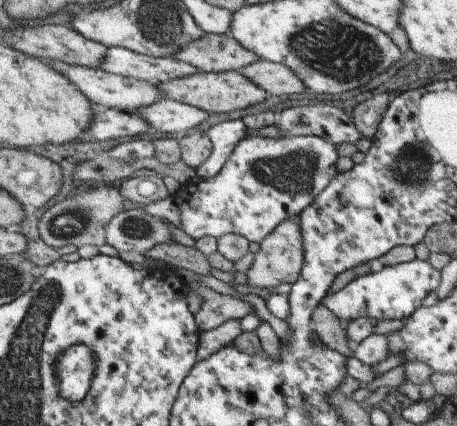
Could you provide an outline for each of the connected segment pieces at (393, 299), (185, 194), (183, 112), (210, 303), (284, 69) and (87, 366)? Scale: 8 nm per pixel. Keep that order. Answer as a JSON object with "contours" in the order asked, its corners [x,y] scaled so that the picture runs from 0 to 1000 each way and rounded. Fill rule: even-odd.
{"contours":[[[[910,606],[891,617],[842,622],[829,638],[781,653],[742,685],[709,697],[702,711],[740,749],[764,756],[788,744],[814,746],[823,756],[893,749],[921,718],[923,704],[952,683],[963,664],[965,636]]],[[[547,315],[527,329],[481,404],[451,423],[418,423],[398,434],[376,460],[394,488],[398,540],[425,563],[442,554],[477,559],[495,547],[516,547],[545,568],[578,563],[617,519],[652,509],[740,408],[737,376],[744,369],[733,338],[691,317],[624,319],[608,326]]],[[[354,232],[298,263],[311,270],[337,305],[363,315],[407,315],[460,277],[457,263],[376,232]]],[[[431,660],[411,667],[411,671],[416,678],[425,678],[444,704],[438,728],[427,737],[429,761],[438,770],[438,779],[477,770],[501,749],[523,746],[527,751],[556,725],[532,704],[514,702],[503,692],[484,692]]],[[[565,138],[530,169],[600,237],[617,221],[656,221],[670,211],[661,185],[624,150]]],[[[158,810],[125,845],[129,923],[136,934],[175,944],[206,883],[208,845],[188,810]]]]}

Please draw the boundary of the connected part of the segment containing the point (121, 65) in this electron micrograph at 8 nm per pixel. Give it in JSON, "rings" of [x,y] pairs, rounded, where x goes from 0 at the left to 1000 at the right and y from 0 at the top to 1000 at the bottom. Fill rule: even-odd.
{"rings":[[[239,110],[217,160],[339,200],[414,181],[438,167],[422,150],[407,150],[376,134],[341,136],[267,110]]]}

